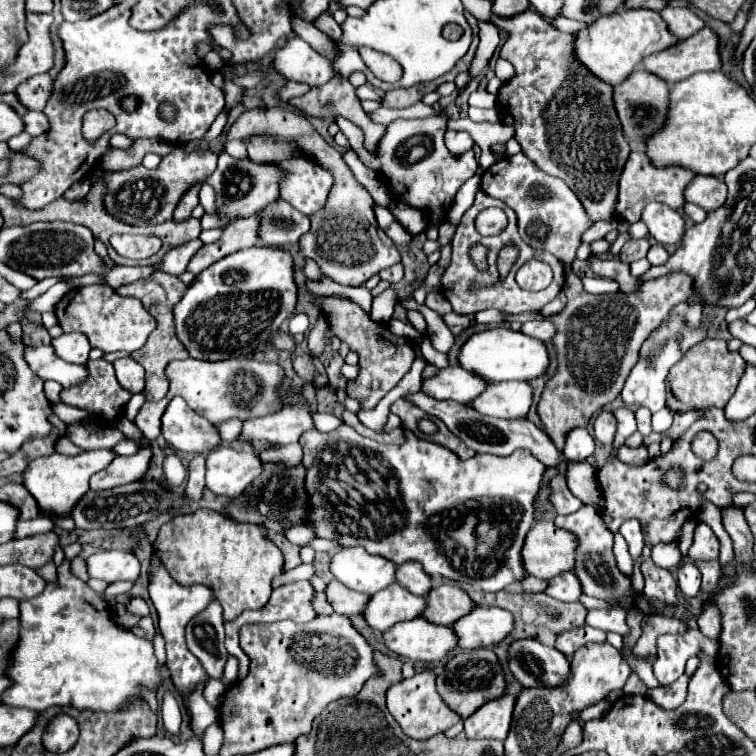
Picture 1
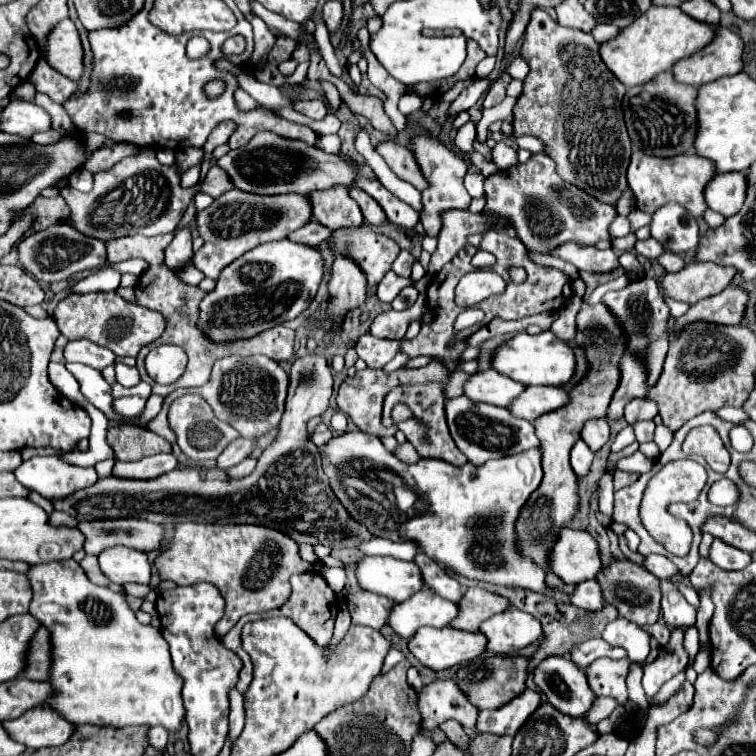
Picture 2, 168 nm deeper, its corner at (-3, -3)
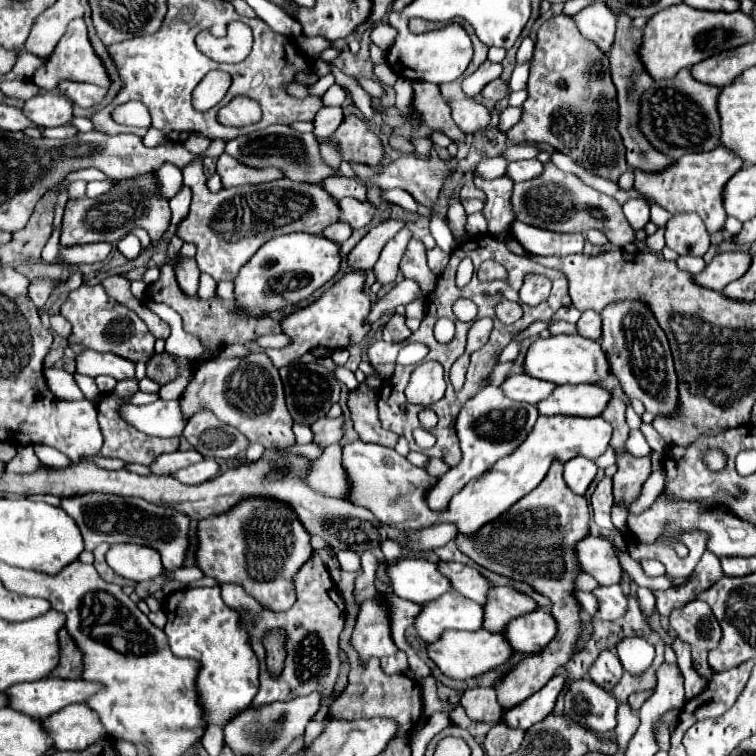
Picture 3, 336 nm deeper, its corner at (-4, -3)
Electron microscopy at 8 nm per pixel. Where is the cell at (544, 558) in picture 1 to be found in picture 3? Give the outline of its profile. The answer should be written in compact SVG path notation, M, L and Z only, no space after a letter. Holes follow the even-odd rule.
M587 536L577 544L577 558L581 562L583 572L589 572L599 584L613 586L623 580L623 568L617 558L617 550L613 542Z

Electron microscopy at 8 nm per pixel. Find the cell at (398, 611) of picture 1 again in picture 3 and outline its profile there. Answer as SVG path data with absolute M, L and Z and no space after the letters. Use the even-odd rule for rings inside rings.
M451 590L437 602L423 606L415 628L425 642L435 642L445 630L479 630L483 626L483 616L481 604Z

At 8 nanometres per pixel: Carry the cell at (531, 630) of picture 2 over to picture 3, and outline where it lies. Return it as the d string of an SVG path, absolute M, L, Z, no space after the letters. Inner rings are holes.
M535 610L509 622L503 634L513 642L517 652L539 654L557 634L557 620L547 610Z

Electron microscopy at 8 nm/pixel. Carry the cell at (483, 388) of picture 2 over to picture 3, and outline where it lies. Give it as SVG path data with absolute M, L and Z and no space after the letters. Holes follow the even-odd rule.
M519 374L519 376L509 376L501 388L505 390L505 394L513 400L521 400L521 402L529 402L529 404L539 404L541 400L545 400L557 386L553 382L545 382L527 374Z

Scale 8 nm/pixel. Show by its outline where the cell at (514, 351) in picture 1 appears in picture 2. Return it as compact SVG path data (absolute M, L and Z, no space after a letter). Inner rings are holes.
M518 332L514 338L494 350L492 368L524 386L560 386L574 374L574 352L566 342L550 332L540 332L536 336Z

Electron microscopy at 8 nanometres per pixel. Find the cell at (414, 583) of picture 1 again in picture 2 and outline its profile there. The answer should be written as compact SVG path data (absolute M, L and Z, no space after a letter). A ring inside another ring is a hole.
M416 554L414 562L420 568L422 580L424 580L428 590L436 592L438 596L442 596L442 598L446 598L450 602L458 602L462 598L460 584L454 578L450 578L440 564L430 562L430 558L424 556L424 554Z

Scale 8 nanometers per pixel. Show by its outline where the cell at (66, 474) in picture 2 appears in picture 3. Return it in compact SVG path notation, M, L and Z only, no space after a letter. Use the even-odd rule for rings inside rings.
M33 444L27 446L17 446L17 454L5 464L5 470L15 472L15 474L29 474L41 466L39 458L33 452Z

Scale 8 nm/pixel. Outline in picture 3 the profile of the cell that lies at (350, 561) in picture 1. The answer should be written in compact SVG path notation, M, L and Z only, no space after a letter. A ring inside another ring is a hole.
M399 558L389 564L387 574L395 594L417 604L437 600L451 590L451 582L439 570L439 564L425 558Z

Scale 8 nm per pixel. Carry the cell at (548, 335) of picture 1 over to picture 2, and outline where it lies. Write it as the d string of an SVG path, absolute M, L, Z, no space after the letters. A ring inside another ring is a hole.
M578 296L570 298L568 304L562 308L562 314L558 314L558 318L550 326L550 332L564 342L572 340L576 334L576 314L580 310L580 302L582 300Z

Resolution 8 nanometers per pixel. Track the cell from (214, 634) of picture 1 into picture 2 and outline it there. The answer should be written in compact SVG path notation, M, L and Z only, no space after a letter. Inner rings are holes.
M232 688L228 700L230 700L230 738L236 740L244 726L244 698L236 688Z

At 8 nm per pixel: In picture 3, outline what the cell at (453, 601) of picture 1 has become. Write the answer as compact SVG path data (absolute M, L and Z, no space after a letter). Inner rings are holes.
M511 586L493 588L489 602L485 602L485 628L491 632L501 632L513 618L537 610L537 602Z

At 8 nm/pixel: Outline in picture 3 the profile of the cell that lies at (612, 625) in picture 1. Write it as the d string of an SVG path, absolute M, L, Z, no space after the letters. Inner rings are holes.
M625 638L625 642L617 644L617 654L631 676L641 676L651 666L655 648L643 638Z

